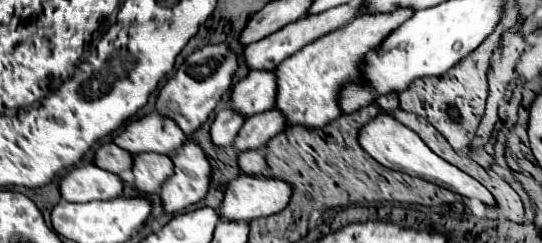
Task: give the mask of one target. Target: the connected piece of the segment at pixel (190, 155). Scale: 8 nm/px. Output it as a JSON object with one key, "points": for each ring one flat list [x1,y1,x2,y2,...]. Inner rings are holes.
{"points":[[196,143,182,145,174,155,174,175,162,185,160,199,162,209,168,215,176,215,186,207,204,199,210,183,212,167,204,157,204,151]]}

